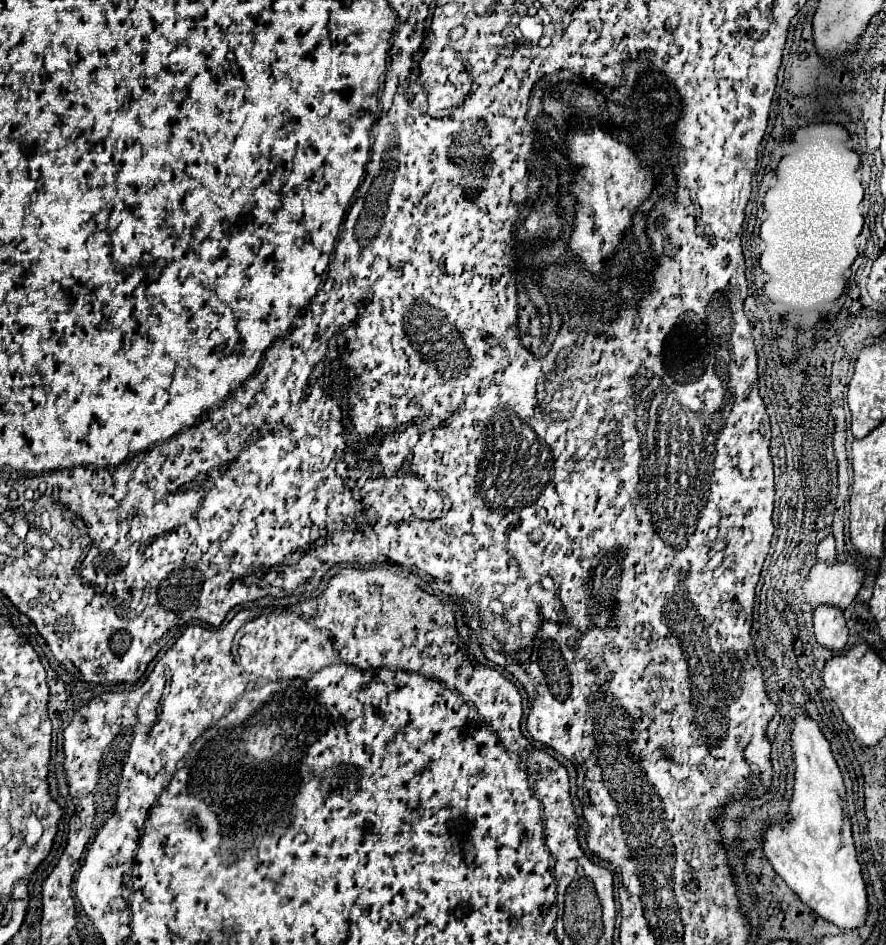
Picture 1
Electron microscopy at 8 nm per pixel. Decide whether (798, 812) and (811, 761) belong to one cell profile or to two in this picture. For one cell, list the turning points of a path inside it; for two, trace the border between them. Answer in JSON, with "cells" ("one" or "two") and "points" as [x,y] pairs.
{"cells":"one","points":[[808,796]]}

